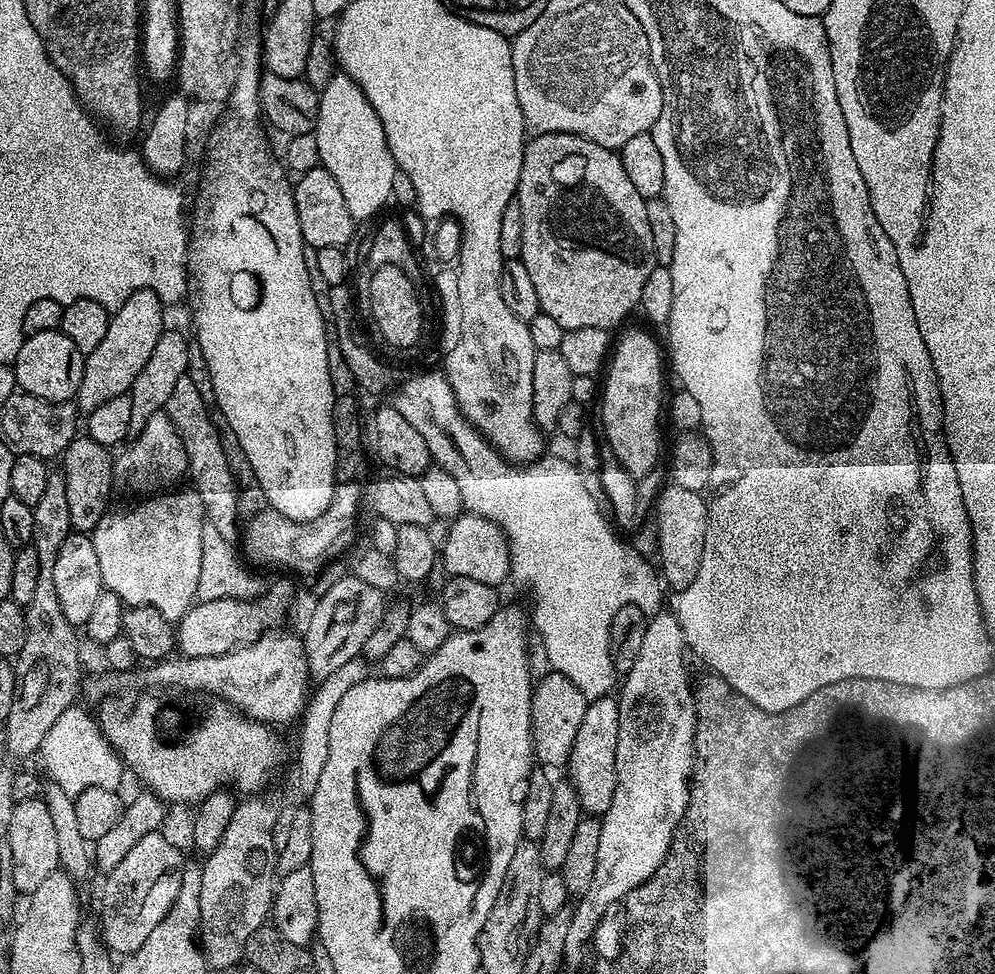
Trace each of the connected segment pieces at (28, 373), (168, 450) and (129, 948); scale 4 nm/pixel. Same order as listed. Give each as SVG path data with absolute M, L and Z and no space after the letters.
M42 330L42 334L25 336L14 361L16 387L46 402L63 404L71 401L84 377L84 357L78 346L59 330Z
M167 411L154 414L150 422L146 422L146 426L142 426L142 430L131 437L124 450L121 456L115 457L112 466L112 479L117 489L125 488L128 492L140 492L136 494L160 494L179 485L180 479L185 479L188 471L186 450Z
M155 832L146 834L146 838L139 840L130 849L130 854L126 854L126 858L122 858L122 862L118 862L118 866L114 866L114 870L107 873L105 880L108 881L104 884L104 897L100 900L98 919L100 935L108 951L123 958L138 950L138 946L142 946L142 942L150 938L154 926L158 926L158 922L166 918L170 906L174 906L174 898L178 898L178 886L182 886L185 859L185 853L181 849L173 846L160 832Z

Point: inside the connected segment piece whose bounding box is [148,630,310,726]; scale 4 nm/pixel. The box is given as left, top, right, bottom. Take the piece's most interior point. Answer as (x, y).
(268, 680)

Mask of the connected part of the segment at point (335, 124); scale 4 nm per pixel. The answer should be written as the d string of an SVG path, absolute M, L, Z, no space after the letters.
M338 74L330 78L319 94L315 135L320 164L338 182L338 190L342 190L353 220L363 222L371 216L379 217L379 212L392 200L394 174L398 170L382 122L374 114L374 106L370 106L366 94L348 76Z

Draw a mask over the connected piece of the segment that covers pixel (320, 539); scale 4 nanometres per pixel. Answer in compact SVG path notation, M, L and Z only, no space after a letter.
M356 482L337 483L336 494L330 506L313 520L288 520L273 508L265 507L264 512L258 513L248 525L243 525L243 555L253 565L269 564L272 568L285 568L289 574L295 574L299 568L319 573L327 560L342 555L356 540L356 519L360 516L360 504L362 508L360 486Z

